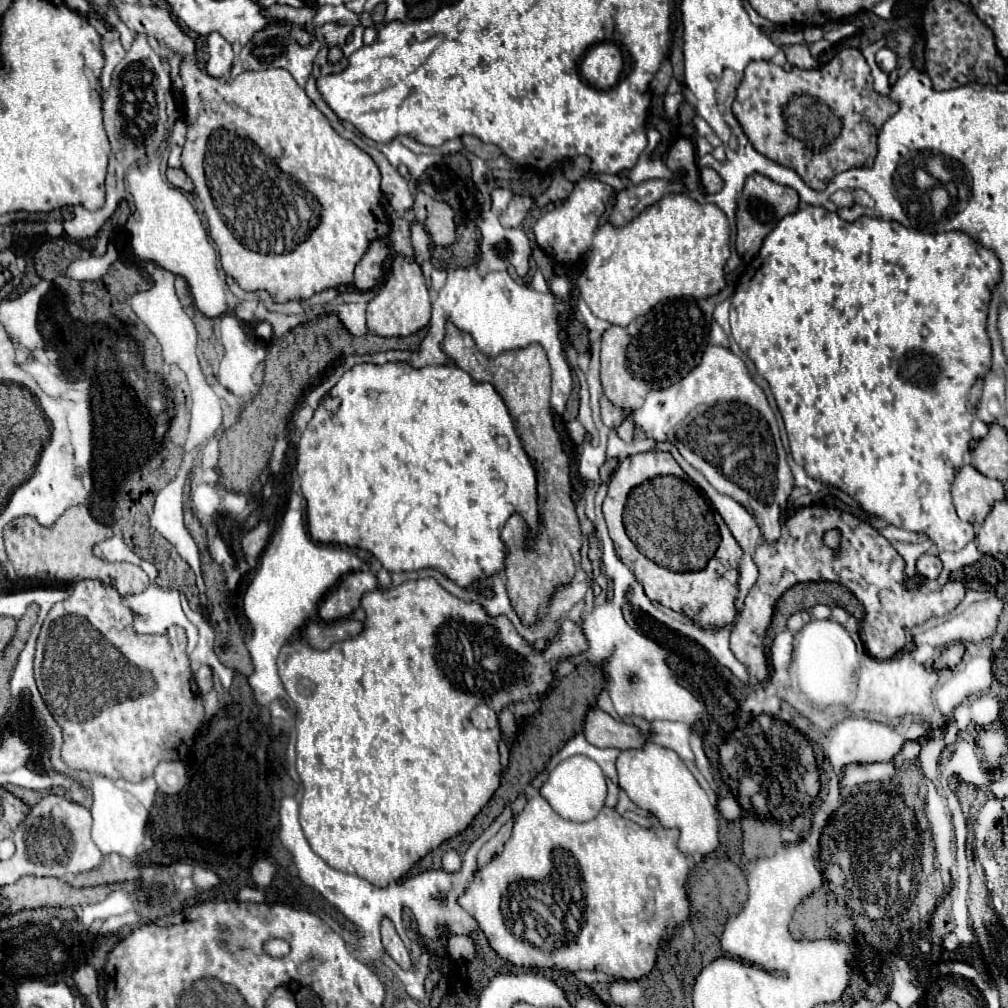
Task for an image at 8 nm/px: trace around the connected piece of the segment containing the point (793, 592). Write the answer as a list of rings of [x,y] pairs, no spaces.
[[[798,583],[790,587],[780,601],[776,603],[770,637],[780,633],[786,627],[786,621],[792,613],[810,609],[814,605],[828,605],[828,607],[842,607],[846,613],[854,615],[858,621],[864,619],[862,605],[854,599],[854,595],[836,583]]]

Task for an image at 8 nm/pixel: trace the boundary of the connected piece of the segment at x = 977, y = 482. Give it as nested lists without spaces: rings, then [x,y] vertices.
[[[964,465],[956,473],[952,497],[958,517],[972,525],[980,525],[992,511],[992,505],[1004,499],[1004,487],[1000,481],[978,473],[972,465]]]

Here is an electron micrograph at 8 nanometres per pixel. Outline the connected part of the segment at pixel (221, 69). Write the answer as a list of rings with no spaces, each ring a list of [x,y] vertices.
[[[210,33],[206,39],[208,45],[208,61],[206,61],[206,73],[210,77],[222,77],[224,73],[230,71],[234,51],[230,43],[220,35],[220,33]]]

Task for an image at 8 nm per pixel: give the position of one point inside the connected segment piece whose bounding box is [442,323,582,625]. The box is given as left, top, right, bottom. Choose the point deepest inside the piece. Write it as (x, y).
(522, 378)

